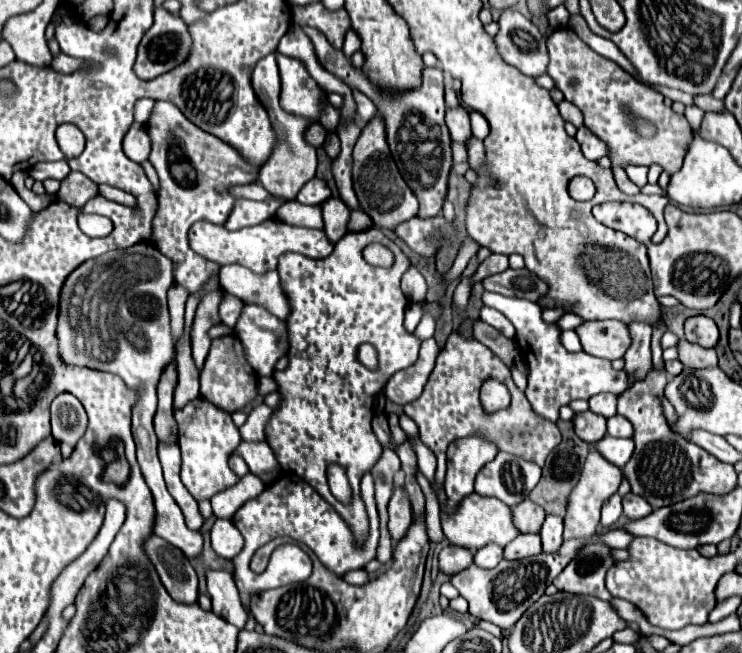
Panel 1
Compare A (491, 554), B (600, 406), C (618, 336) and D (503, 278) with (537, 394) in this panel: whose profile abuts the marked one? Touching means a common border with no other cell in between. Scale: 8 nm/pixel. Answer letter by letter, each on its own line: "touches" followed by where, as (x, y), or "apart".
A: apart
B: touches (602, 392)
C: touches (596, 356)
D: touches (512, 296)

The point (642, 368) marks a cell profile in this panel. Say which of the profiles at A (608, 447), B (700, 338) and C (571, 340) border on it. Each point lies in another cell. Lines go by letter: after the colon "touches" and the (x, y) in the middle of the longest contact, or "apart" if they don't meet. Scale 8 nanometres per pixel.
A: apart
B: apart
C: apart

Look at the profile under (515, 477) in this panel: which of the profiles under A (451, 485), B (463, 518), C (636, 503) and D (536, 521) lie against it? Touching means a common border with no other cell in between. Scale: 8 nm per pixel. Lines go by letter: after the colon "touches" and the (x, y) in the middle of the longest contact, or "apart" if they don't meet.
A: touches (480, 469)
B: touches (494, 497)
C: apart
D: touches (519, 502)

